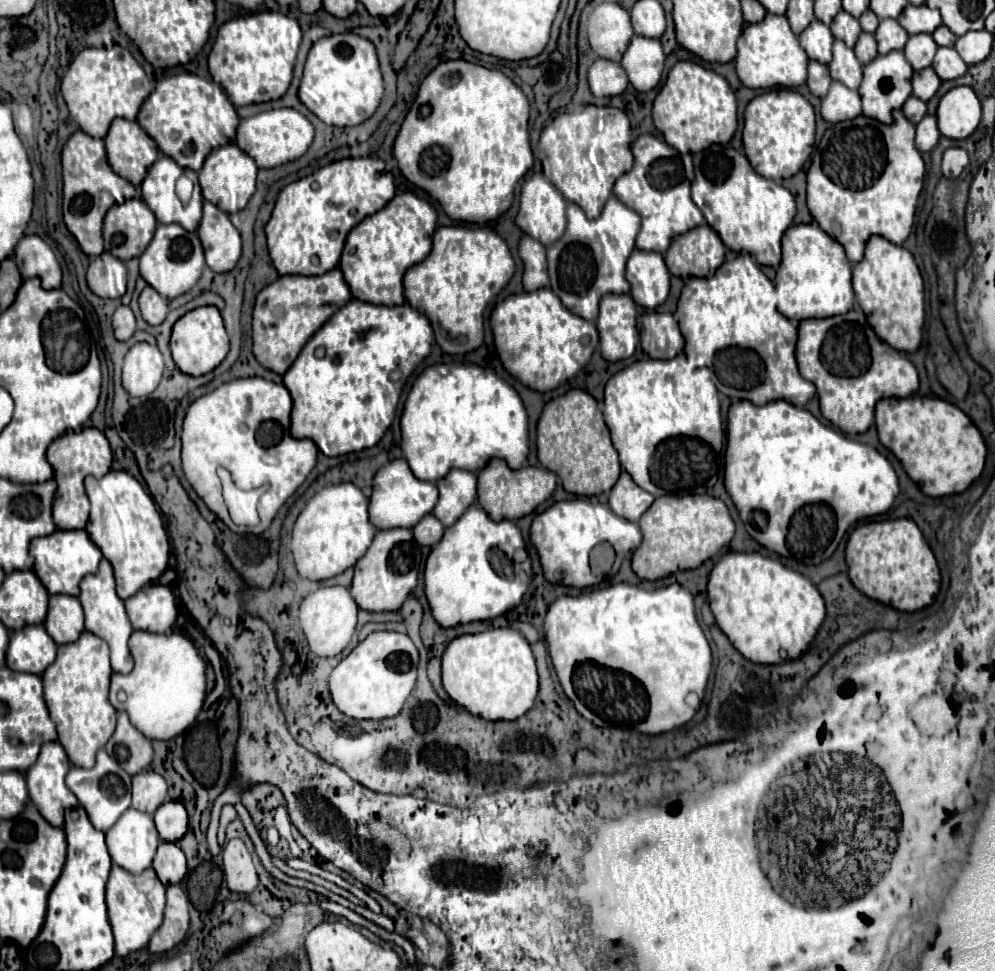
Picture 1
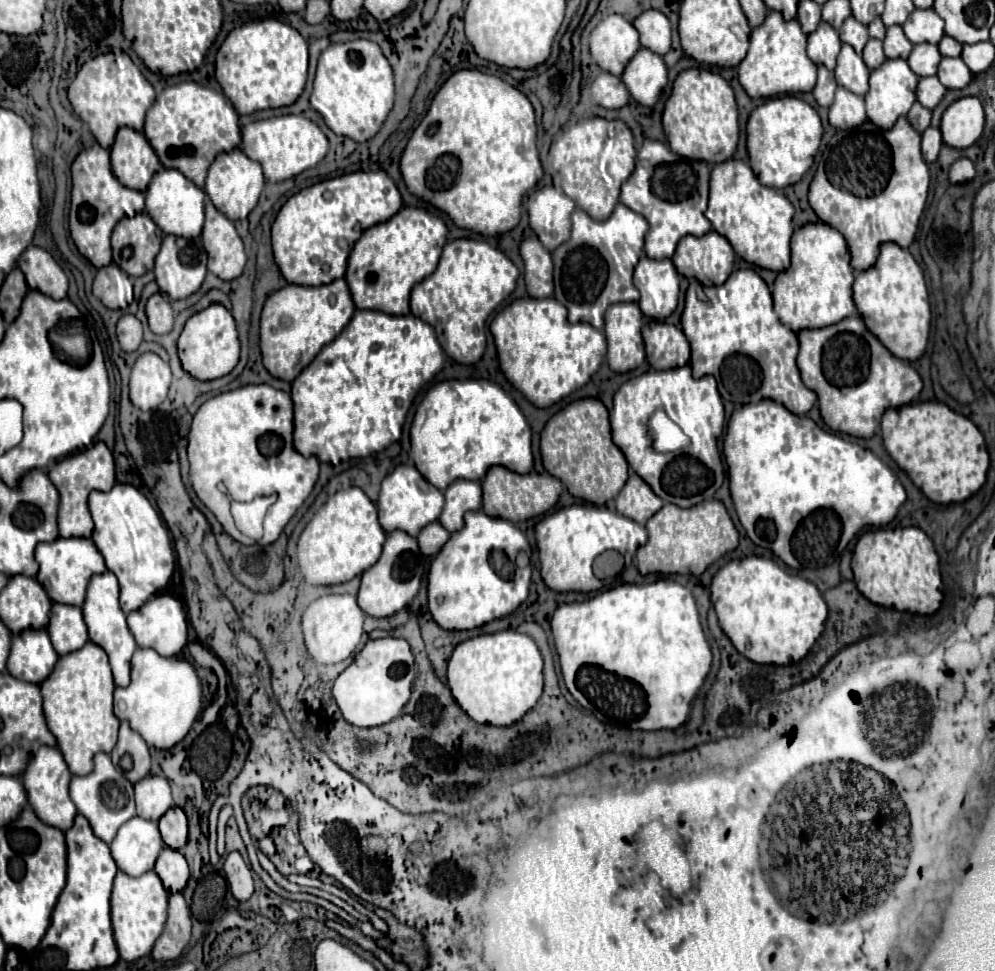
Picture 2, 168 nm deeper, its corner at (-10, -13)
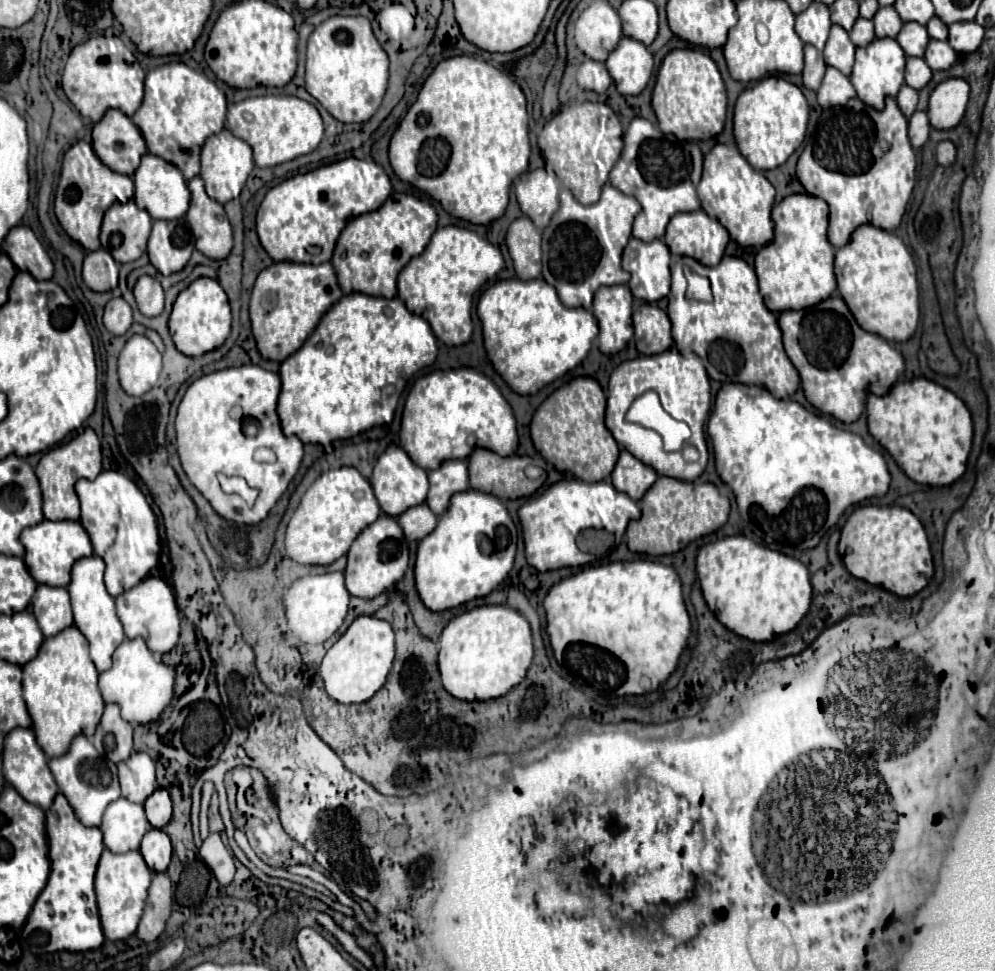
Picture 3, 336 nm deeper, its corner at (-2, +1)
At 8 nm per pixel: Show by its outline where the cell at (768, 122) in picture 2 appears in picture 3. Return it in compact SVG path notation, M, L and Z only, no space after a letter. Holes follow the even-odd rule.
M770 75L756 86L744 90L734 108L734 138L740 154L756 170L772 170L788 160L788 156L802 144L808 124L808 102L798 86Z

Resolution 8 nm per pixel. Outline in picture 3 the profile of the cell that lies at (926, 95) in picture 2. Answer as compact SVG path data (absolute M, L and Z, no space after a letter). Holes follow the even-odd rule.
M908 58L906 60L906 84L914 90L920 90L932 78L932 70L924 62L924 58Z

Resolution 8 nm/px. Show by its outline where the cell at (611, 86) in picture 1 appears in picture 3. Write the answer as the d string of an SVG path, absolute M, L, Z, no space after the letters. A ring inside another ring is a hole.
M584 60L576 72L578 86L584 90L594 90L598 94L606 92L610 82L610 74L606 74L604 62L594 62L594 60Z

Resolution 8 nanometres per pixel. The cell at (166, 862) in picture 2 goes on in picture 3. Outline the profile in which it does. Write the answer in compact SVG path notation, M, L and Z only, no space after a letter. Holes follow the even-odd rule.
M150 828L140 844L140 854L152 872L166 872L172 858L172 844L164 830Z

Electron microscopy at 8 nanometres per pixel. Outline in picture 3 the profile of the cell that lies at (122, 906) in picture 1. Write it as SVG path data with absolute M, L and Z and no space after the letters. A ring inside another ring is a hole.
M110 850L102 852L96 870L94 890L102 930L108 940L124 940L136 932L138 918L142 916L142 906L150 888L150 878L152 870L146 866L146 862L142 862L142 854L138 854L138 850L130 850L126 854L114 854Z

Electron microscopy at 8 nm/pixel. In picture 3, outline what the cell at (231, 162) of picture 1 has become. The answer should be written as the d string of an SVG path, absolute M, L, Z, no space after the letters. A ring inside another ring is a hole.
M222 130L220 134L214 134L206 140L204 148L202 148L202 168L200 168L200 178L204 180L206 186L206 194L210 198L214 198L220 204L226 204L234 198L240 196L244 182L248 178L248 174L254 168L254 160L252 160L252 150L250 146L236 138L232 132Z

